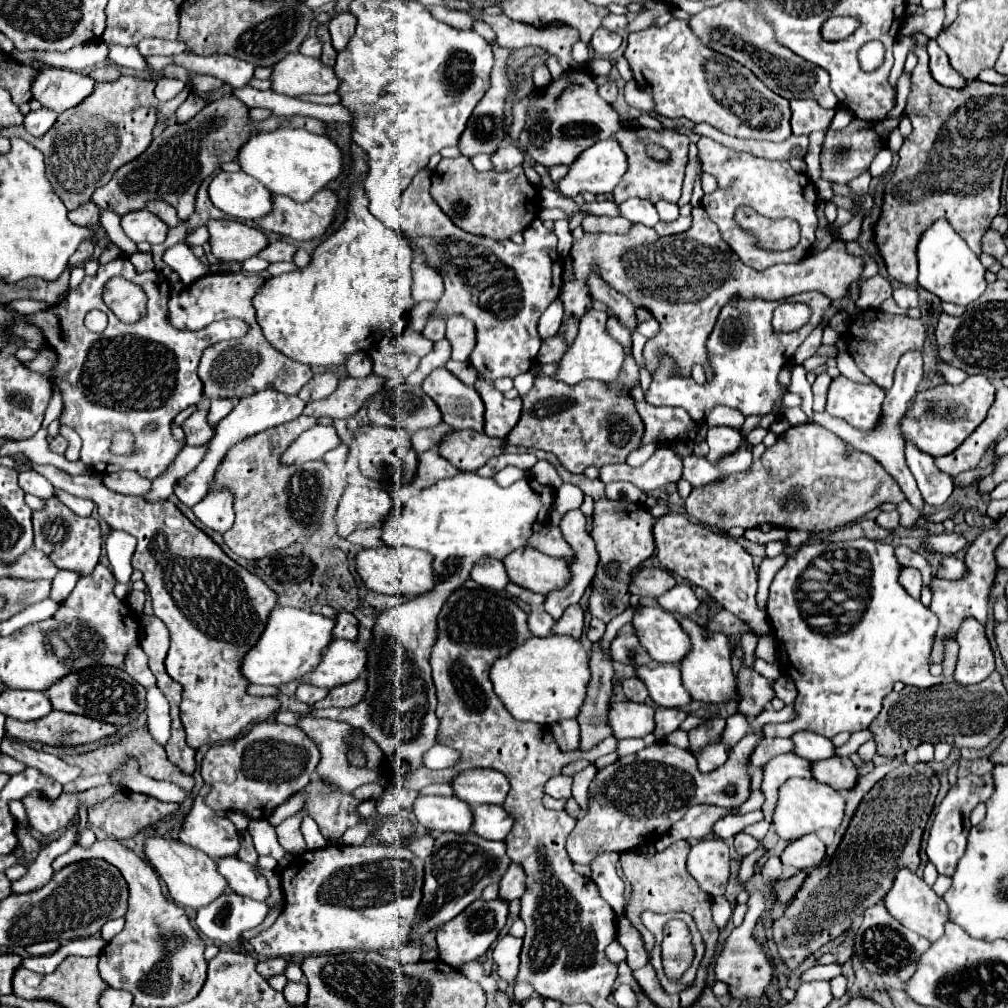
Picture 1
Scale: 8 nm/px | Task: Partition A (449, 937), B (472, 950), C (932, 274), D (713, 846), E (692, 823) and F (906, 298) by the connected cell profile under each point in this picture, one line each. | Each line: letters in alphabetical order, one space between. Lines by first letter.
A B
C
D
E
F

